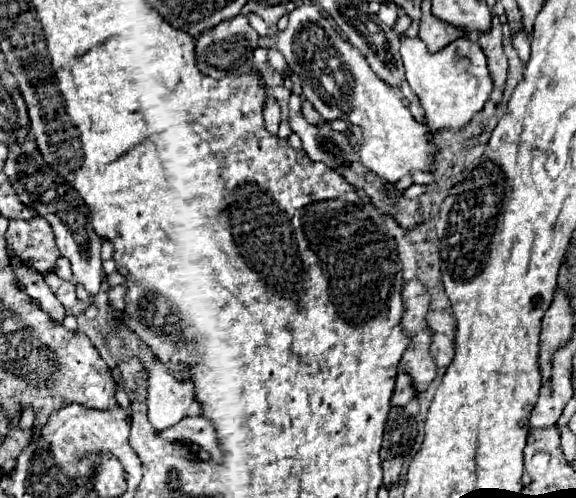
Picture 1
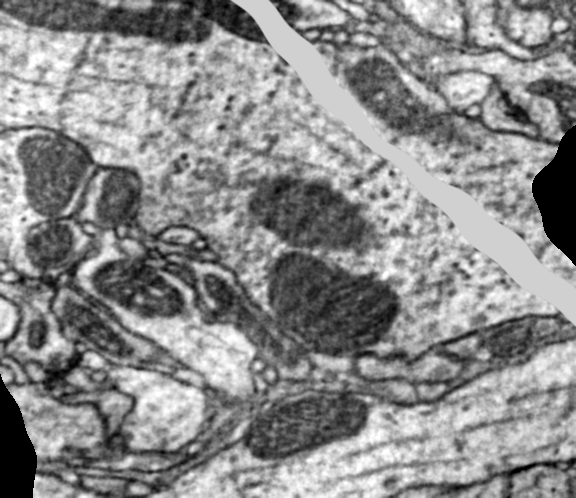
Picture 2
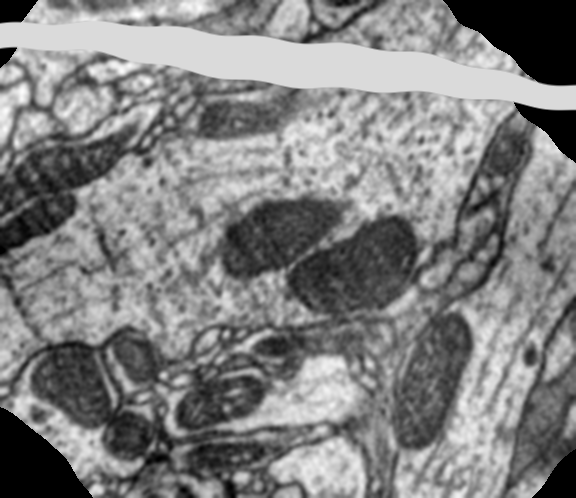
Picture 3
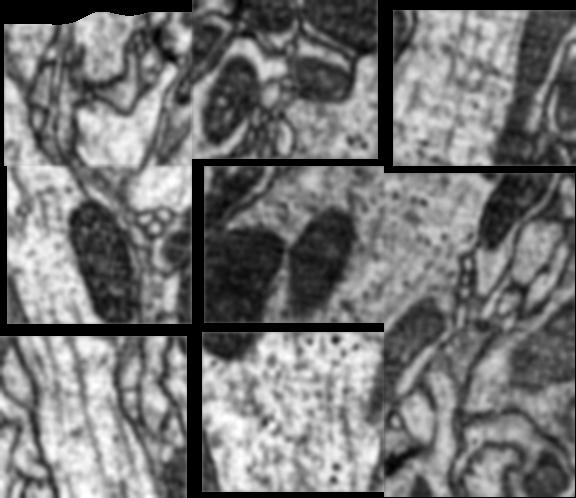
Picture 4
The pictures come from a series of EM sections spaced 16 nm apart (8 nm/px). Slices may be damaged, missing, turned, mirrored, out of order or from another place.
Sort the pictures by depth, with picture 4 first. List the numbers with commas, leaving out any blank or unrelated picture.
4, 2, 3, 1

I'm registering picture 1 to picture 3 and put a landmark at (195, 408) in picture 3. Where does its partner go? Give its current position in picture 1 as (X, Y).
(308, 45)

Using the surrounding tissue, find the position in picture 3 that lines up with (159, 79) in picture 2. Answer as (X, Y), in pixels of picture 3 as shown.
(75, 253)

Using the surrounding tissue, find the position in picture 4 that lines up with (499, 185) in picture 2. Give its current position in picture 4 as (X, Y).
(327, 438)

